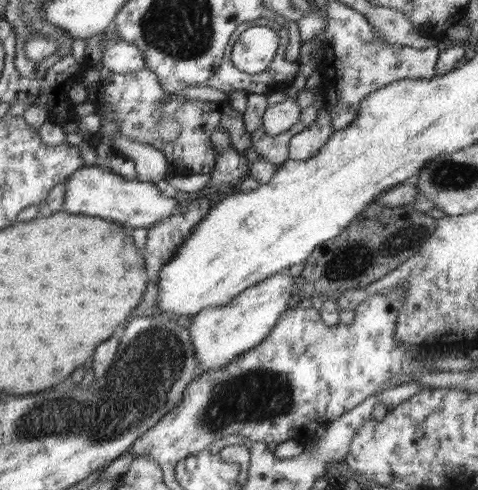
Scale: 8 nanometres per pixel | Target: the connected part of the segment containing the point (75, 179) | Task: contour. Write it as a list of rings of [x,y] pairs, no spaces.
[[[84,165],[72,173],[65,182],[64,211],[67,214],[104,218],[122,224],[128,231],[136,228],[152,228],[160,220],[180,212],[176,199],[170,193],[162,193],[156,184],[137,178],[128,180],[116,174],[110,167]]]

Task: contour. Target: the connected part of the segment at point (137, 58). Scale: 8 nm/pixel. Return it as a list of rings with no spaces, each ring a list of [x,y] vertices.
[[[107,40],[102,64],[118,74],[130,74],[143,70],[146,66],[143,52],[124,40]]]

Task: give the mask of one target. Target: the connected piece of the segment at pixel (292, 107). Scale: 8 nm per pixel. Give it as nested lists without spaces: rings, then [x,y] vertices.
[[[286,100],[265,107],[263,129],[270,135],[279,135],[300,122],[301,108],[296,101]]]

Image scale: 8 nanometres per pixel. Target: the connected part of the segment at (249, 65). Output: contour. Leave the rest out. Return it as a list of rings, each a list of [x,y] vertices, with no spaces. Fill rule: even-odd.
[[[267,25],[247,28],[232,48],[232,64],[251,75],[273,68],[271,62],[279,49],[279,42],[278,33]]]

